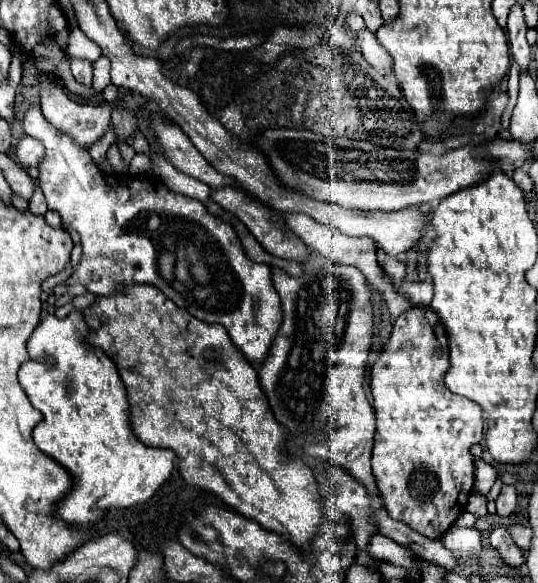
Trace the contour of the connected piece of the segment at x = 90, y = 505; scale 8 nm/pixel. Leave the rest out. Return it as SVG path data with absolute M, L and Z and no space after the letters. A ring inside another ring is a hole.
M72 311L64 319L46 315L28 339L30 359L18 371L20 385L30 403L44 415L34 431L34 443L74 477L72 497L58 505L58 517L86 525L98 521L106 511L126 509L148 501L174 469L174 451L148 447L132 431L130 407L124 383L104 351L86 343L88 323L82 313ZM40 357L54 357L54 365ZM66 387L72 387L68 393Z

